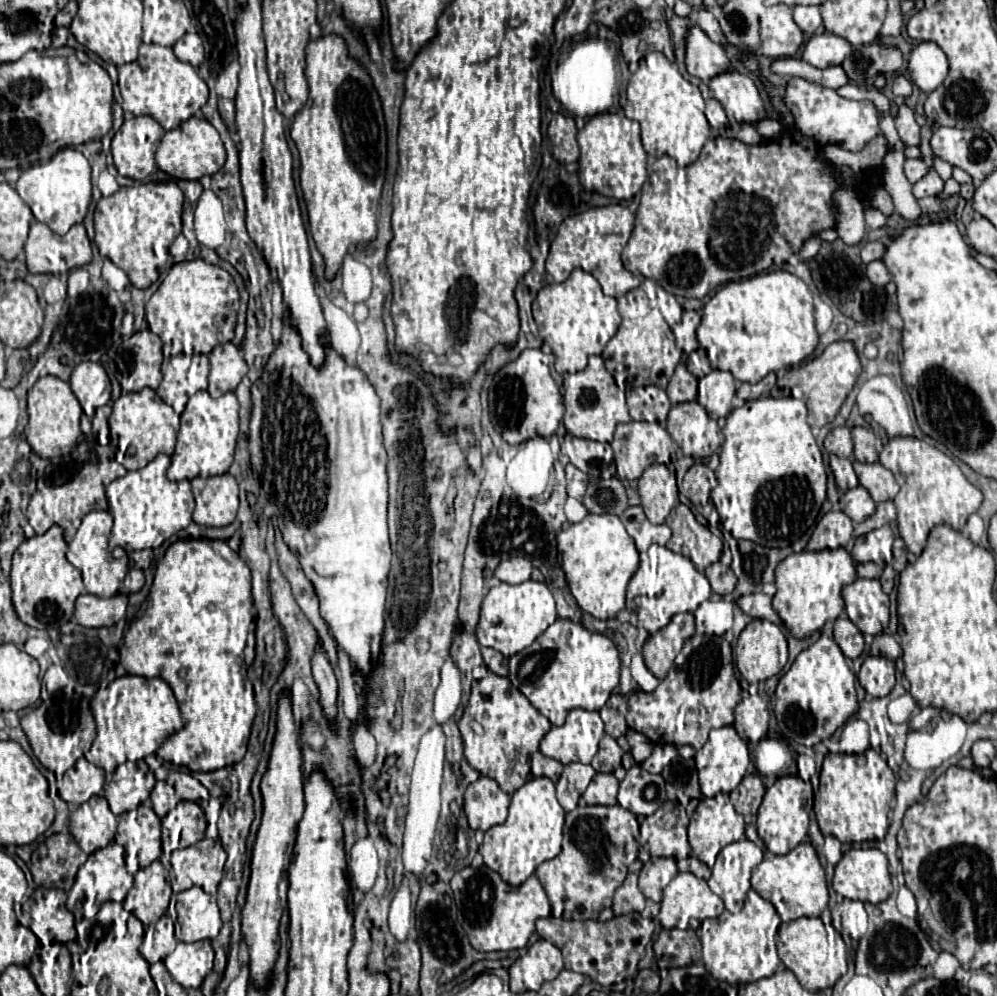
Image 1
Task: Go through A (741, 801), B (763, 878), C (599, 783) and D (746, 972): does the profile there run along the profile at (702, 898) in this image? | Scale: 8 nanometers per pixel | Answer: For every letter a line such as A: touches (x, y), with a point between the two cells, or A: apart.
A: apart
B: apart
C: apart
D: touches (709, 918)

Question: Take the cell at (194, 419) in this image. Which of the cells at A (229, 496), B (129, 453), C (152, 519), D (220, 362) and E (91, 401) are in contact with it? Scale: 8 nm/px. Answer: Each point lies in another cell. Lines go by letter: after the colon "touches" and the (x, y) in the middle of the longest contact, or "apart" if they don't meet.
A: touches (210, 475)
B: touches (177, 434)
C: touches (169, 478)
D: touches (220, 395)
E: apart

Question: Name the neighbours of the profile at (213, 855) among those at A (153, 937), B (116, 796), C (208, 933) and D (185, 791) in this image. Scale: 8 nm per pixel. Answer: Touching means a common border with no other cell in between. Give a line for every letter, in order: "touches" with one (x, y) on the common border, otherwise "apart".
A: apart
B: apart
C: touches (199, 887)
D: apart

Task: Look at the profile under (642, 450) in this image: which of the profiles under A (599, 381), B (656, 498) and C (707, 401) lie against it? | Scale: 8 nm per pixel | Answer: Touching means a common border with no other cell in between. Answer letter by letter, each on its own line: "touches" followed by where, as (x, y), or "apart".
A: touches (616, 427)
B: touches (648, 467)
C: apart

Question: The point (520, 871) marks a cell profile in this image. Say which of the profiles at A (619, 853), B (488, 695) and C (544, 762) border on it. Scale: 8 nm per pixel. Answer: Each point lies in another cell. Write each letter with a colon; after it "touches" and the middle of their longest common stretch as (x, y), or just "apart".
A: touches (557, 854)
B: touches (520, 785)
C: touches (545, 777)

